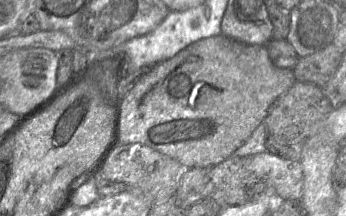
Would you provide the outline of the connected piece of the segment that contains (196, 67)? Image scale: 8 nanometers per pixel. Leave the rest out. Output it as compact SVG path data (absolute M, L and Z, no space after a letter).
M223 34L195 41L179 51L173 57L146 69L132 87L125 93L121 103L120 142L121 144L140 143L169 156L185 168L211 168L233 156L234 152L250 137L255 128L263 123L273 103L292 87L296 79L292 69L279 68L269 58L265 45L251 45Z

